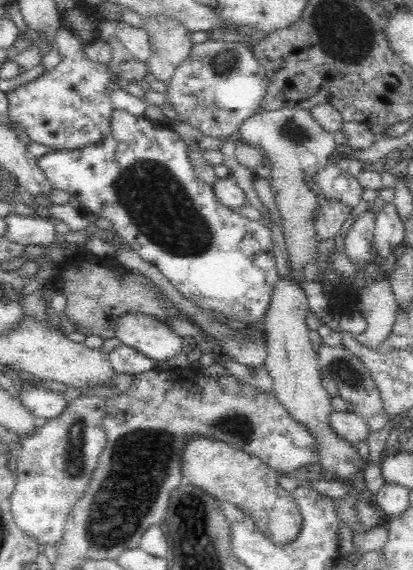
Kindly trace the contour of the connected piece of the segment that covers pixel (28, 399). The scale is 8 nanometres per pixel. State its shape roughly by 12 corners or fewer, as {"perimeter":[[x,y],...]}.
{"perimeter":[[42,387],[18,396],[40,420],[57,418],[68,405],[60,392]]}

